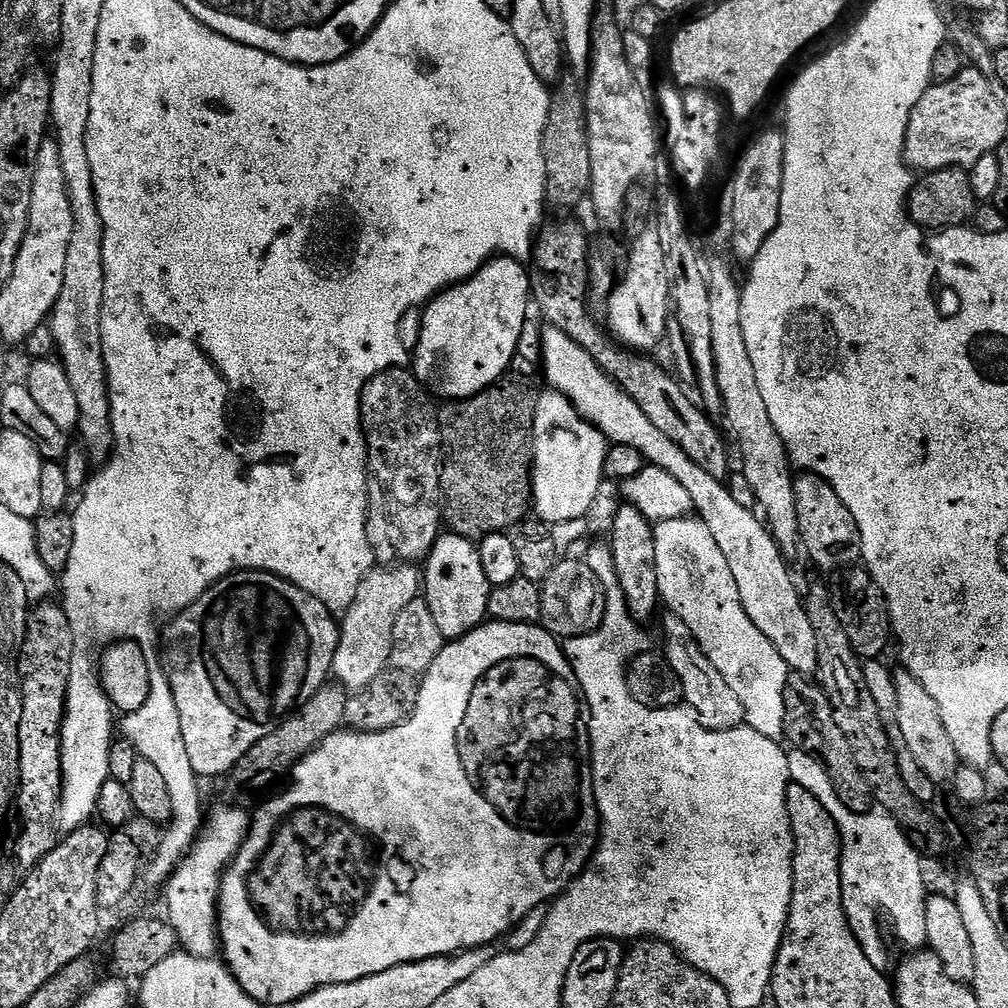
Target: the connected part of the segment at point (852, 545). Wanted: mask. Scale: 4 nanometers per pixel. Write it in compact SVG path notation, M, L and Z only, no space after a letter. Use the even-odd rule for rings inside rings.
M800 474L795 477L794 502L797 503L798 530L803 551L817 566L832 574L853 567L861 559L858 526L846 510L842 498L821 476Z

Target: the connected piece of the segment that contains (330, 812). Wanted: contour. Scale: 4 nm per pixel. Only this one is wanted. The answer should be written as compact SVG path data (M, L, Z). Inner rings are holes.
M485 622L473 632L461 636L459 640L445 643L438 658L434 658L434 662L427 672L423 673L419 686L420 693L416 708L412 711L412 717L406 722L381 732L353 732L351 730L335 732L333 736L322 741L305 760L302 760L299 766L293 770L287 787L257 807L261 808L257 810L256 816L254 812L254 819L248 829L248 837L229 864L228 871L224 873L218 901L222 956L228 969L232 971L232 976L262 1006L268 1006L268 1004L290 1006L298 998L310 994L316 988L324 988L327 984L358 984L366 978L370 978L370 974L382 974L382 970L390 970L399 964L412 964L416 960L425 960L435 956L452 956L454 953L464 952L468 948L495 945L494 942L499 936L506 935L515 924L522 923L535 908L541 907L540 909L543 909L560 893L567 892L572 881L588 867L592 859L592 853L596 850L600 834L600 812L596 808L596 791L592 785L592 746L588 742L588 721L586 708L582 703L582 693L577 685L576 676L572 672L568 657L564 654L561 641L547 632L544 627L536 624Z

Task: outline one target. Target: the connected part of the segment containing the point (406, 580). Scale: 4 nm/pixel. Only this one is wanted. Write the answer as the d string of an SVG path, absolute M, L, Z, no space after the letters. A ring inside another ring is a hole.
M400 563L395 566L380 566L368 573L367 578L363 580L356 588L356 597L354 602L343 613L339 621L340 641L334 654L331 675L339 683L343 684L349 690L359 690L365 688L374 678L378 678L380 672L389 667L392 659L392 639L394 638L394 622L398 622L398 614L410 606L412 600L417 599L422 592L422 572L419 567L411 563Z

